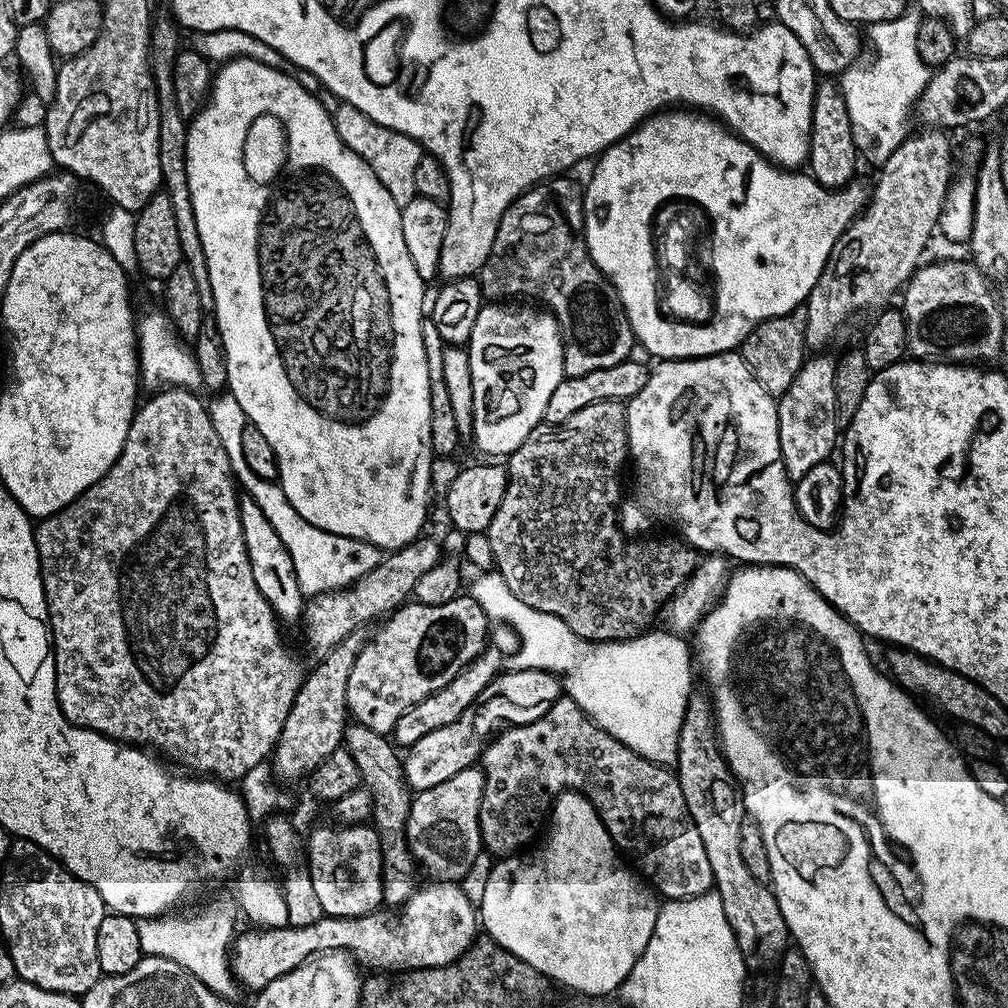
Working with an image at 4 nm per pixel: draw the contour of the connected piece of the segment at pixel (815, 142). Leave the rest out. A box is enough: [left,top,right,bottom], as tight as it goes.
[806,78,858,189]

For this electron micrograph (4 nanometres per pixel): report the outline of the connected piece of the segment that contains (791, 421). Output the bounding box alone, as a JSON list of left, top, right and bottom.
[776,354,838,481]

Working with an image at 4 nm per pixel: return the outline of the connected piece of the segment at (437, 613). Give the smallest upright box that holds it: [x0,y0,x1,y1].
[346,594,490,734]

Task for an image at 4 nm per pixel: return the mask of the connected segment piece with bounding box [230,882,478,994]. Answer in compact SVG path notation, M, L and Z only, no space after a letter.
M432 882L429 888L421 887L413 892L405 904L399 905L400 920L396 916L383 916L383 911L369 912L366 916L323 916L318 922L310 922L310 926L297 928L266 928L244 932L235 937L230 945L230 963L232 976L241 989L249 988L252 994L261 992L270 982L290 974L290 970L302 967L313 958L324 955L325 952L346 952L357 965L368 968L404 968L400 970L415 970L418 968L445 968L454 962L466 950L471 948L478 939L478 908L456 882Z

